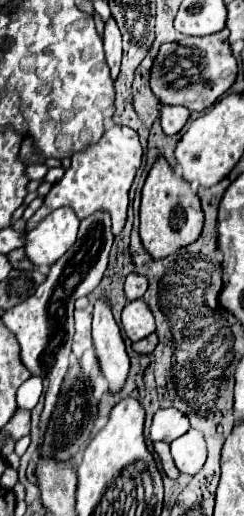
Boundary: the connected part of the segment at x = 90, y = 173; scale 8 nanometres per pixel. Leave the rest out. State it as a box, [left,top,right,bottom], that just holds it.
[27,125,143,235]

